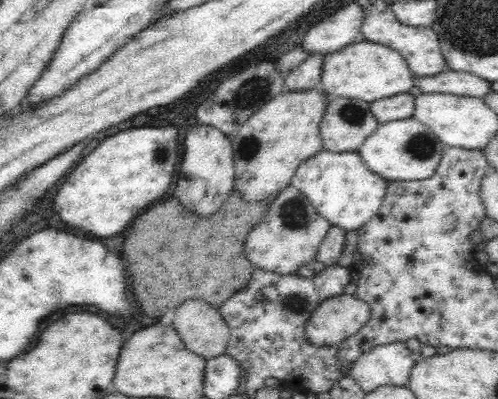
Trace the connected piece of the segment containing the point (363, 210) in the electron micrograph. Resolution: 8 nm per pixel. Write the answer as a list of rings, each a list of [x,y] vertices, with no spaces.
[[[324,148],[306,160],[291,180],[291,185],[302,191],[320,216],[345,231],[356,231],[378,214],[388,183],[362,163],[357,151],[332,152]]]

